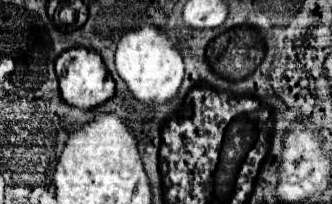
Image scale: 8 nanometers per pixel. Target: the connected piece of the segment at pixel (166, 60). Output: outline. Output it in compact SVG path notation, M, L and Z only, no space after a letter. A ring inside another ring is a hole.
M144 25L120 39L116 49L116 71L136 101L144 105L166 105L178 95L184 77L184 63L180 51L162 31L158 31L154 25Z

